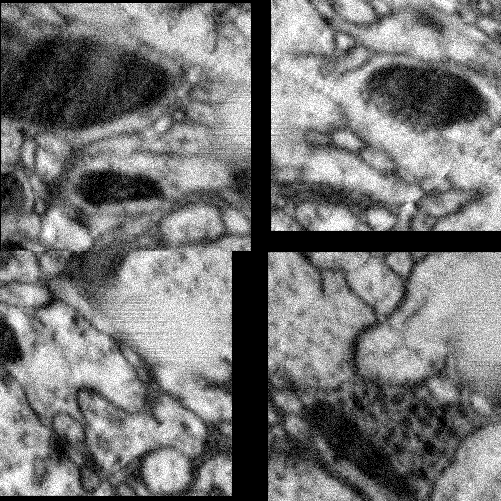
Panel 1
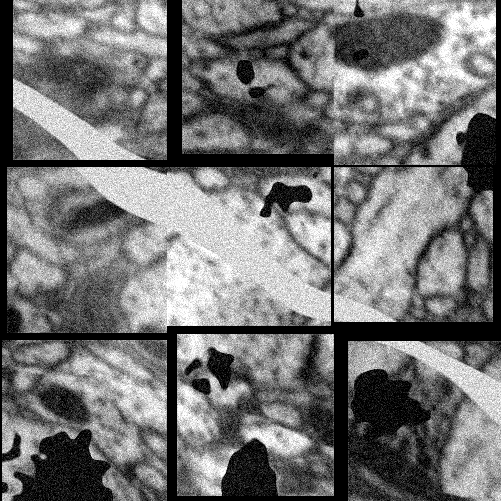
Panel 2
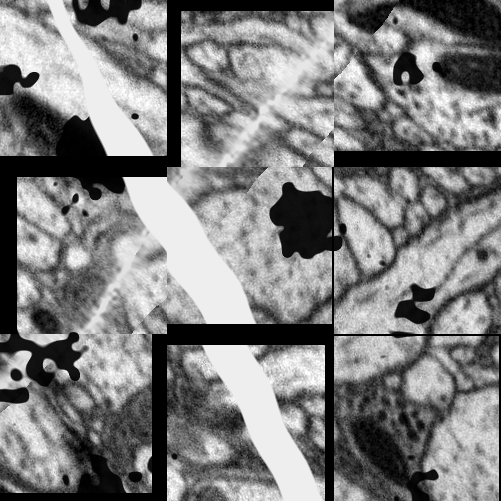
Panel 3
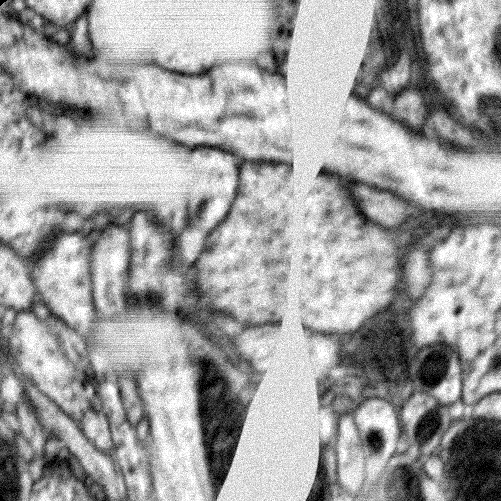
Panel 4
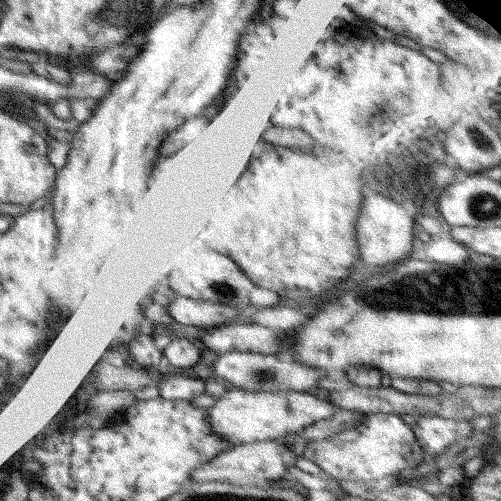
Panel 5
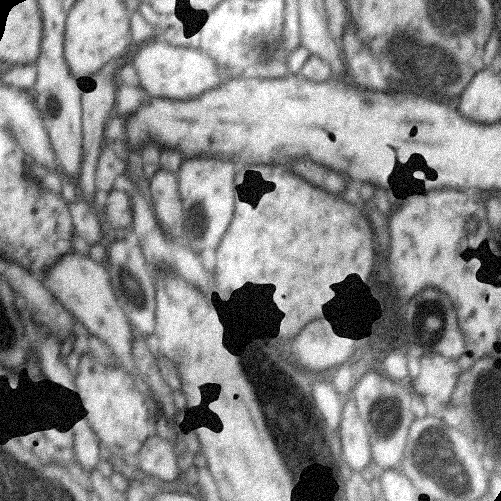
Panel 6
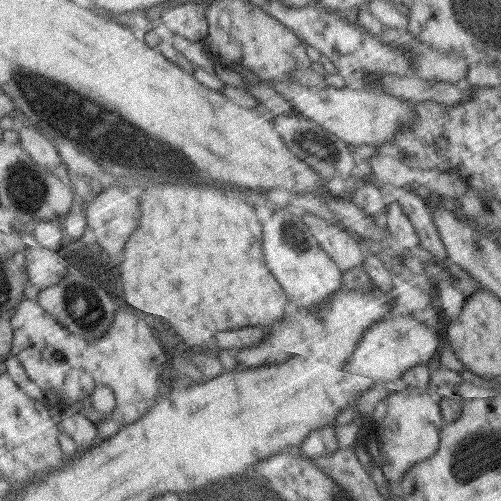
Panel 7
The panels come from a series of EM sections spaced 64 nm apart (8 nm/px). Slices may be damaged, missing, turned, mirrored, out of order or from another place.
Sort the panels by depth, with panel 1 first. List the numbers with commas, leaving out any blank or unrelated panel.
1, 2, 3, 4, 5, 6, 7

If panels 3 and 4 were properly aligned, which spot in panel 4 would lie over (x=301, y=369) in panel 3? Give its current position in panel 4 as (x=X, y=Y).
(x=363, y=146)

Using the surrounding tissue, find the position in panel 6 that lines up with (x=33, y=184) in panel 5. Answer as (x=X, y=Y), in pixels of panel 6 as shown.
(x=227, y=51)

